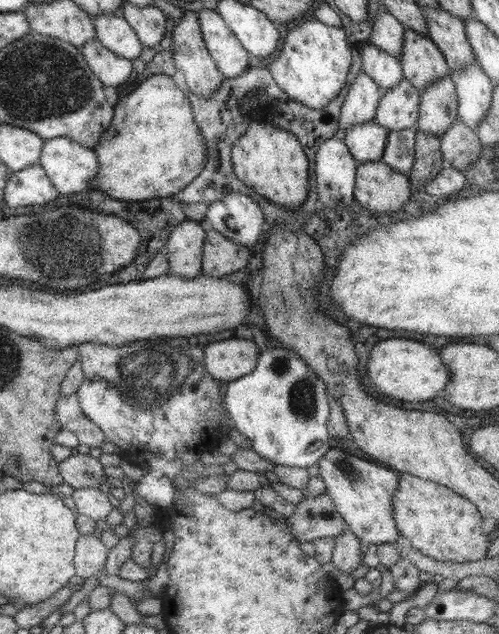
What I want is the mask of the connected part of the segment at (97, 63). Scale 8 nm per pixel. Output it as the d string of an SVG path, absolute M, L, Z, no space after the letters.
M97 38L82 45L82 54L90 69L106 86L118 86L128 80L133 61L122 58L108 50Z

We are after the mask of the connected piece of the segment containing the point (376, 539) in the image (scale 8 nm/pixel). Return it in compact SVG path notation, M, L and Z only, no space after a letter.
M330 447L317 464L320 478L326 485L325 492L332 497L338 514L342 515L352 533L370 545L396 543L400 534L394 520L393 500L398 487L398 472L351 456L338 447Z

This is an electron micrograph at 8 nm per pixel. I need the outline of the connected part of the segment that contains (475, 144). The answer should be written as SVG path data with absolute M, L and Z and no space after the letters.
M460 120L454 121L441 137L441 151L444 165L462 172L468 171L472 162L482 153L482 145L475 129Z

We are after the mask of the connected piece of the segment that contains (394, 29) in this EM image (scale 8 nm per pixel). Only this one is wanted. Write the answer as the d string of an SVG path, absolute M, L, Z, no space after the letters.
M384 8L376 13L374 27L370 30L368 42L390 55L401 58L405 32L404 25Z

